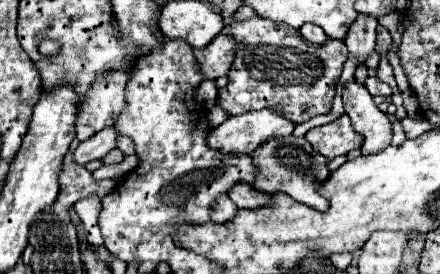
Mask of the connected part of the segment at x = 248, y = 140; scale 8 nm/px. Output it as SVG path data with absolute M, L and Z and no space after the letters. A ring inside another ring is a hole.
M273 108L247 112L227 118L221 126L209 132L209 146L221 148L221 152L249 154L269 138L283 138L293 132L295 124L283 118Z

